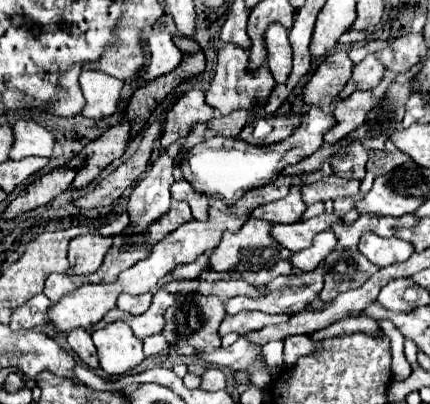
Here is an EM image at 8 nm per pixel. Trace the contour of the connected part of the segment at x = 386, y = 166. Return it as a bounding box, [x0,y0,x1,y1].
[361,140,409,192]

